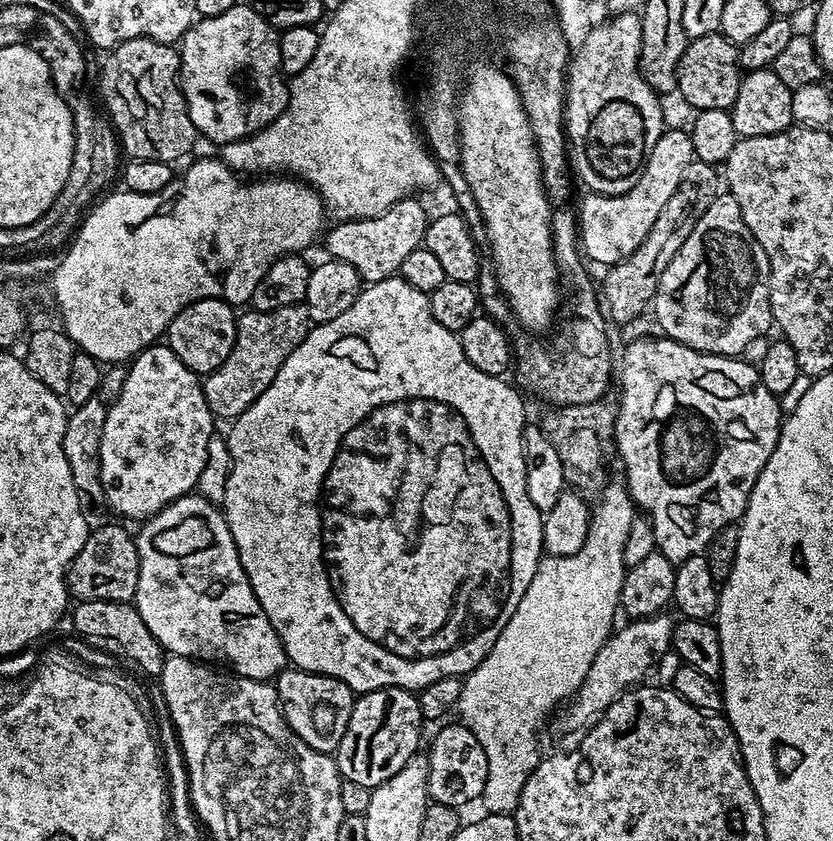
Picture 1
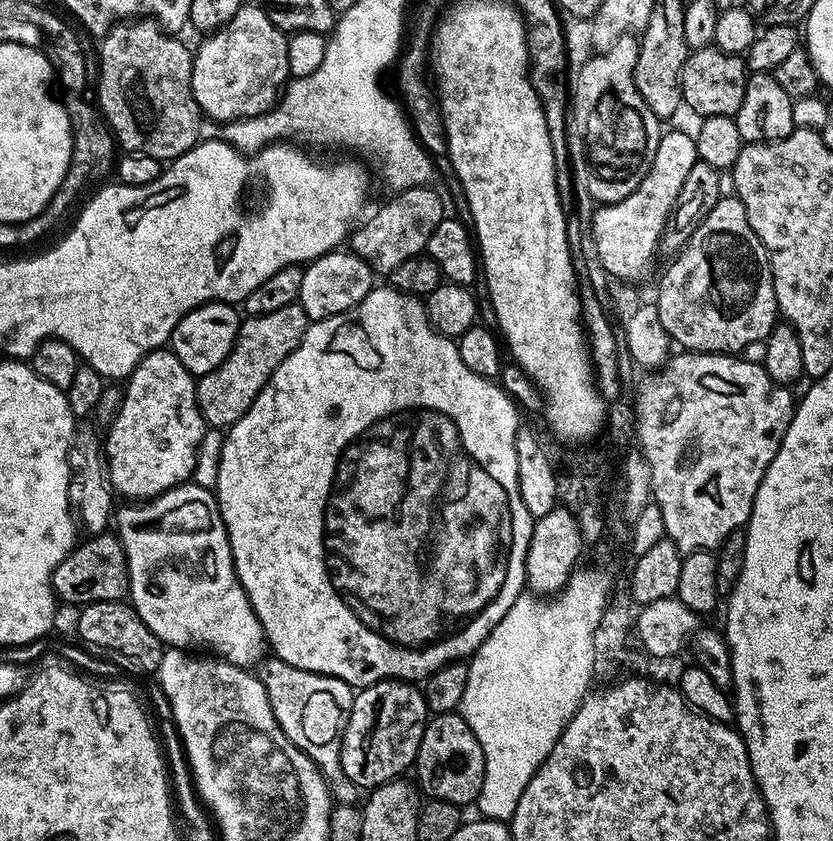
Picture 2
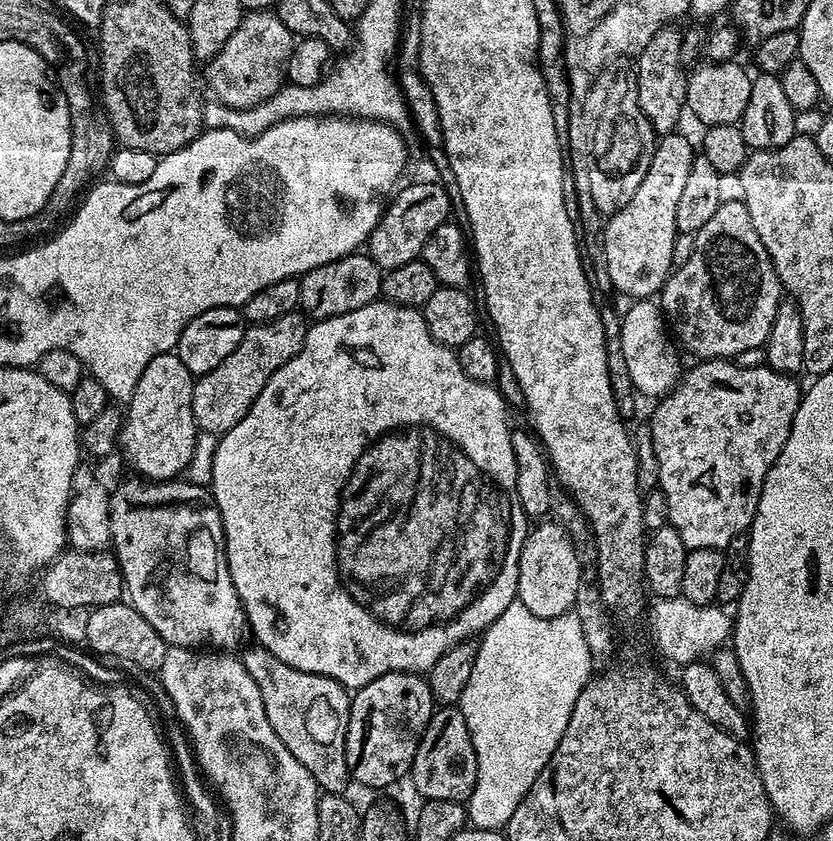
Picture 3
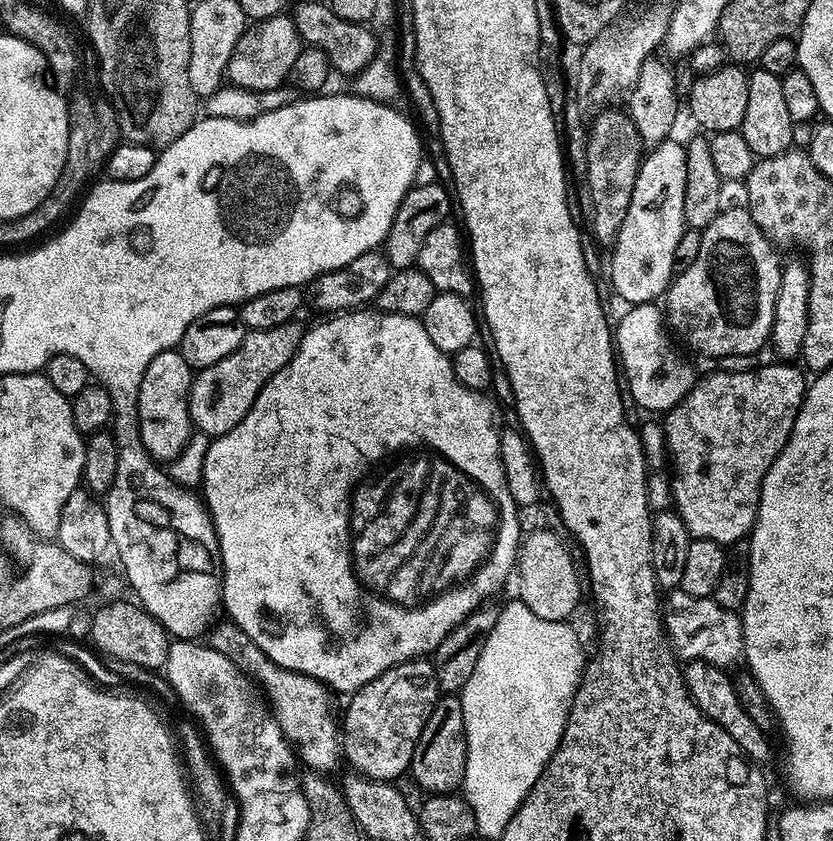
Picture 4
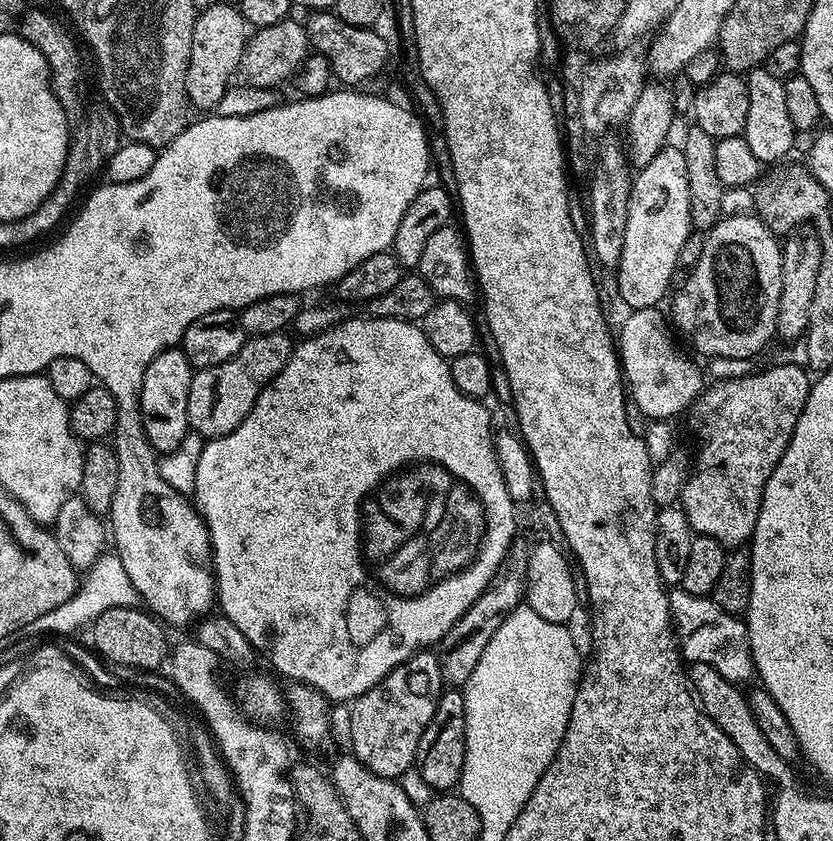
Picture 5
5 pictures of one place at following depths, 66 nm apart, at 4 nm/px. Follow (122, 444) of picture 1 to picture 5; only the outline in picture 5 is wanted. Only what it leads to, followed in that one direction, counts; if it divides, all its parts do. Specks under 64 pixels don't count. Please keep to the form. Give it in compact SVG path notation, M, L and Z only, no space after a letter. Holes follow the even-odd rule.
M179 347L166 349L152 359L150 366L146 366L146 378L142 378L139 409L144 419L146 438L157 453L173 452L178 442L182 442L184 435L190 431L188 403L193 375L193 366Z

